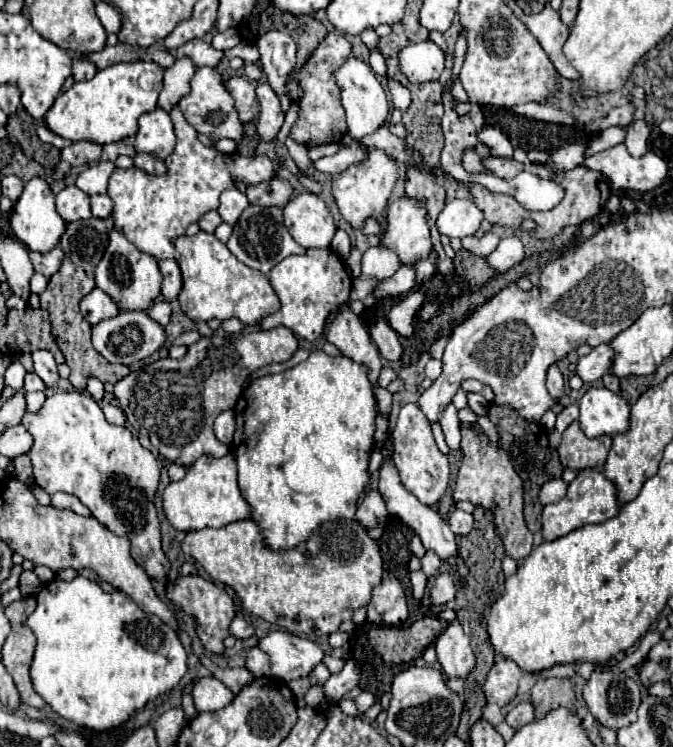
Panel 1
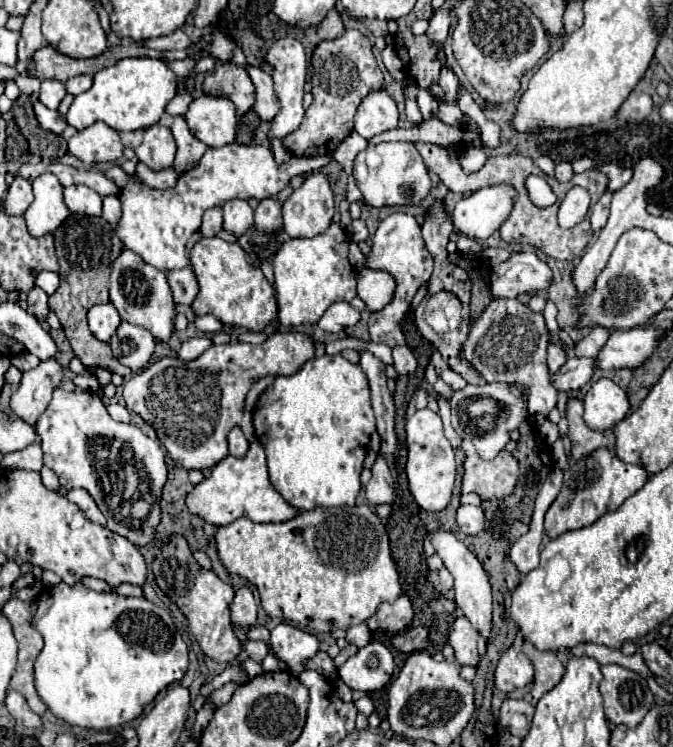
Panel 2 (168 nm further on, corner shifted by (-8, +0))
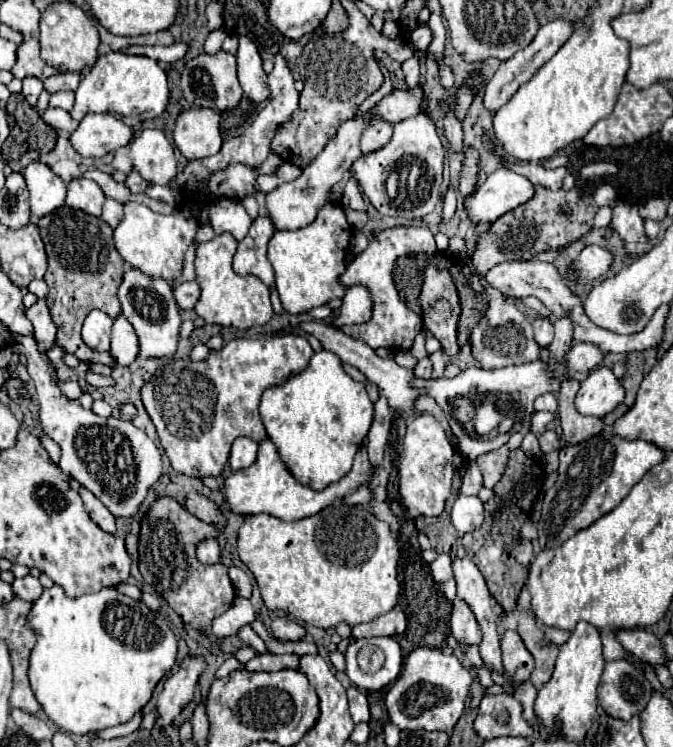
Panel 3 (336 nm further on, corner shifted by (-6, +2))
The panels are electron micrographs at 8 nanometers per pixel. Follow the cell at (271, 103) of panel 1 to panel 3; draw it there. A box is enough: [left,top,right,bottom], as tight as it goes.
[236,36,270,104]

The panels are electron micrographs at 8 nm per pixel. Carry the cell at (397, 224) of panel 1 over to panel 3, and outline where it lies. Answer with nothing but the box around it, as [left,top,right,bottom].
[342,226,436,352]

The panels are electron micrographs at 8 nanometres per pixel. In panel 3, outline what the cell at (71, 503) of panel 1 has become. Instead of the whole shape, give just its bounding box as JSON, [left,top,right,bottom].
[78,488,116,532]

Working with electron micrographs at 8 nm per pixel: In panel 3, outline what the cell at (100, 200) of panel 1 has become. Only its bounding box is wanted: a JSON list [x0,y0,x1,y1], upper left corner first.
[100,198,124,228]

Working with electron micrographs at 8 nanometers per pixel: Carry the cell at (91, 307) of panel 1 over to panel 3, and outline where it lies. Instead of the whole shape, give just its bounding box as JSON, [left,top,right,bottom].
[82,310,114,352]

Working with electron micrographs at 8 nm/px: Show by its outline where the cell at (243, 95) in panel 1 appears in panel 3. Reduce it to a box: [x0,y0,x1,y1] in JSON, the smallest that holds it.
[180,50,244,112]

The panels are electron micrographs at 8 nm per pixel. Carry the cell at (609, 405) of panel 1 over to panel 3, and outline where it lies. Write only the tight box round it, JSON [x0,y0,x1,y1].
[576,366,624,418]

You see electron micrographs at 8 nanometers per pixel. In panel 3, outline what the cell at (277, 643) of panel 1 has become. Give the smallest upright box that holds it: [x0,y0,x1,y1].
[270,616,306,642]

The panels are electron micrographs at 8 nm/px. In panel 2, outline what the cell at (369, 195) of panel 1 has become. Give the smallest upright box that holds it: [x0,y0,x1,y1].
[352,142,432,208]

